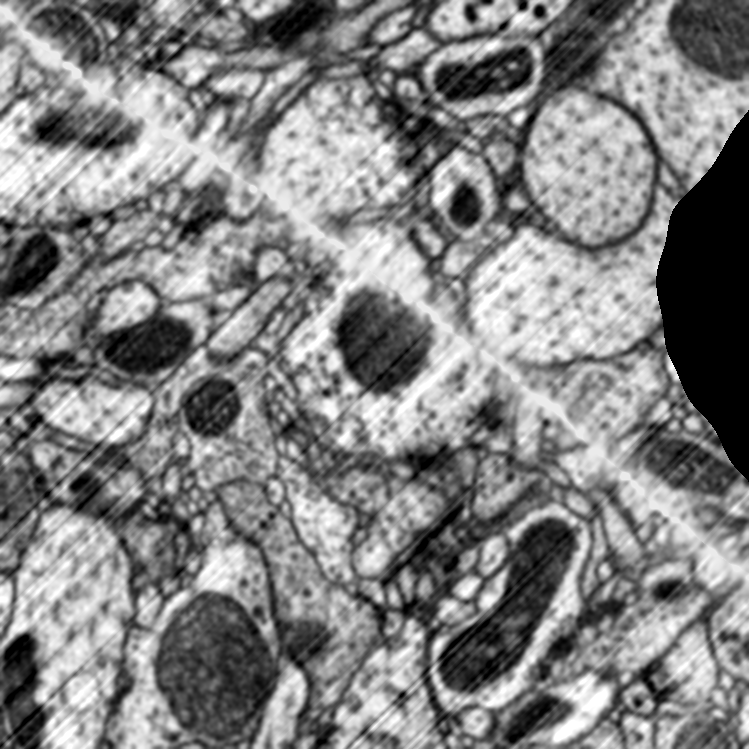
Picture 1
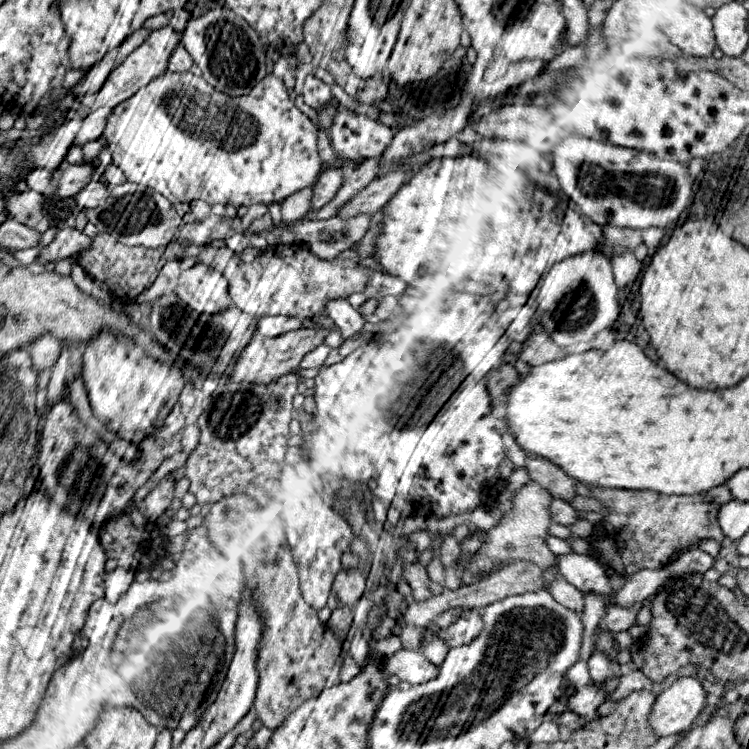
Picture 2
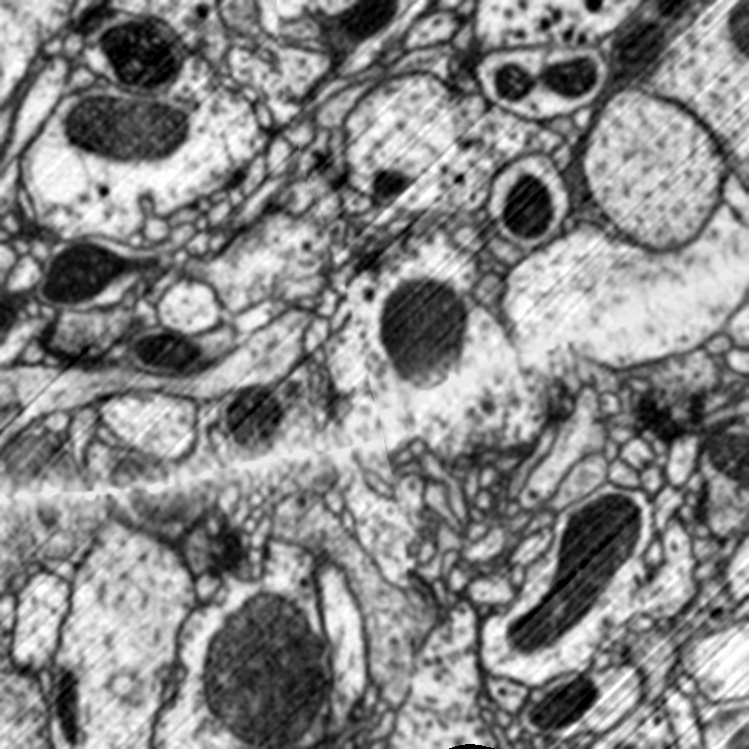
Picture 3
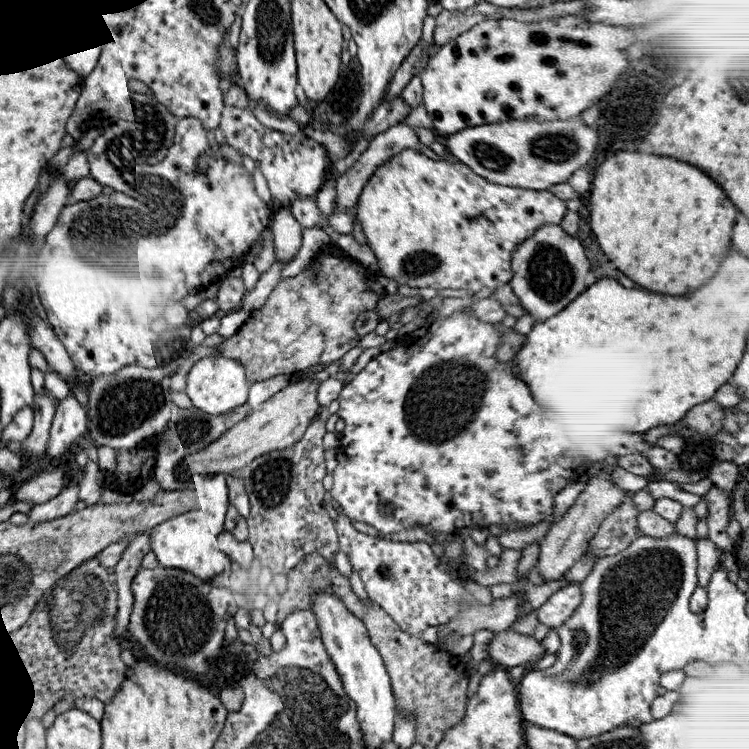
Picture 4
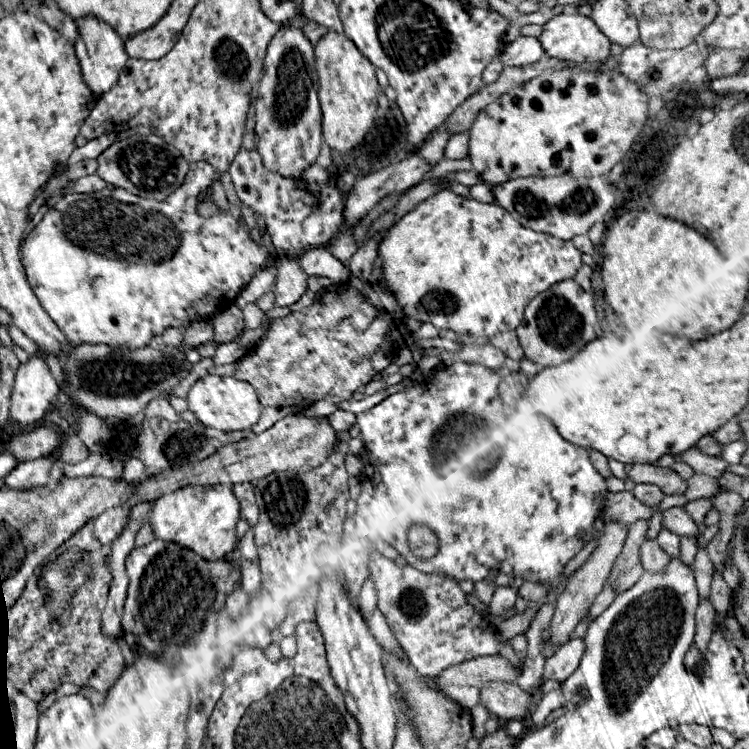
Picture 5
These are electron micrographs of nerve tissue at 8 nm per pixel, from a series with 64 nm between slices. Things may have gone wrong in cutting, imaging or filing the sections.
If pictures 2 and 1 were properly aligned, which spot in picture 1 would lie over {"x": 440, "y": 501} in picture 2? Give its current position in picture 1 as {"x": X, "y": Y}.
{"x": 451, "y": 444}

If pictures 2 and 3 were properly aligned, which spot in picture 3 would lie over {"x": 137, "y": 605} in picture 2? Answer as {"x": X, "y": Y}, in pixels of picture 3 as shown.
{"x": 228, "y": 615}

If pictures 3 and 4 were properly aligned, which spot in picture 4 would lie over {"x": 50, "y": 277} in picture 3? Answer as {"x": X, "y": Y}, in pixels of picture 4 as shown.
{"x": 97, "y": 412}

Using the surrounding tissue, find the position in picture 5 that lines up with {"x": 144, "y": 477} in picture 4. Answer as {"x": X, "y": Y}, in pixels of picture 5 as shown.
{"x": 132, "y": 450}

